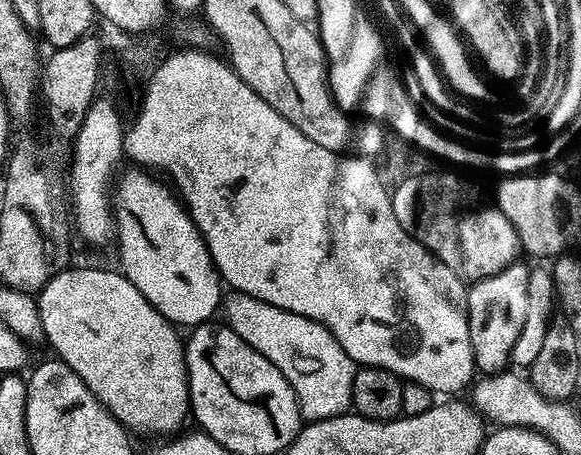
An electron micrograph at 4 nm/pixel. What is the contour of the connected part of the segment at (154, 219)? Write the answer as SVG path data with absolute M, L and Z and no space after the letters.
M132 168L117 182L117 187L111 190L111 211L115 223L115 243L117 254L121 257L120 273L124 274L139 292L143 292L153 307L163 315L168 322L181 328L192 328L201 322L208 322L218 313L223 302L222 283L215 264L211 260L211 252L193 222L193 217L185 209L180 197L168 185L156 182L152 173L141 168Z

